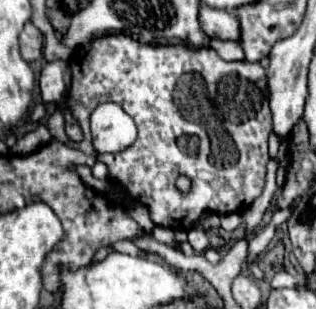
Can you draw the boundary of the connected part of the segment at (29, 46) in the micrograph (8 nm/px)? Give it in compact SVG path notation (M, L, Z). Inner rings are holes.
M27 22L21 36L19 36L19 46L21 46L21 56L25 62L33 62L37 58L41 58L43 52L43 34L31 24Z

